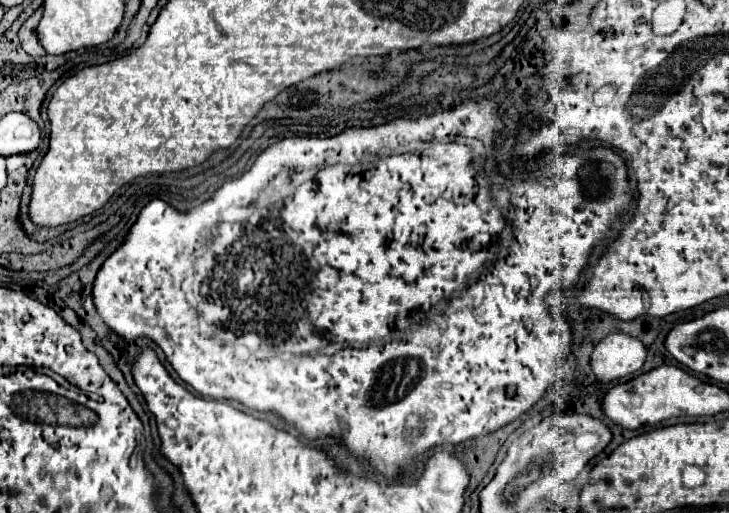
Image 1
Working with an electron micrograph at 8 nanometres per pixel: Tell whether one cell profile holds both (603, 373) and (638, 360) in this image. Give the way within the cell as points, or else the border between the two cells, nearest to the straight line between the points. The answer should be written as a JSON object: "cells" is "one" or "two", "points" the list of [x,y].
{"cells":"one","points":[[611,359]]}

